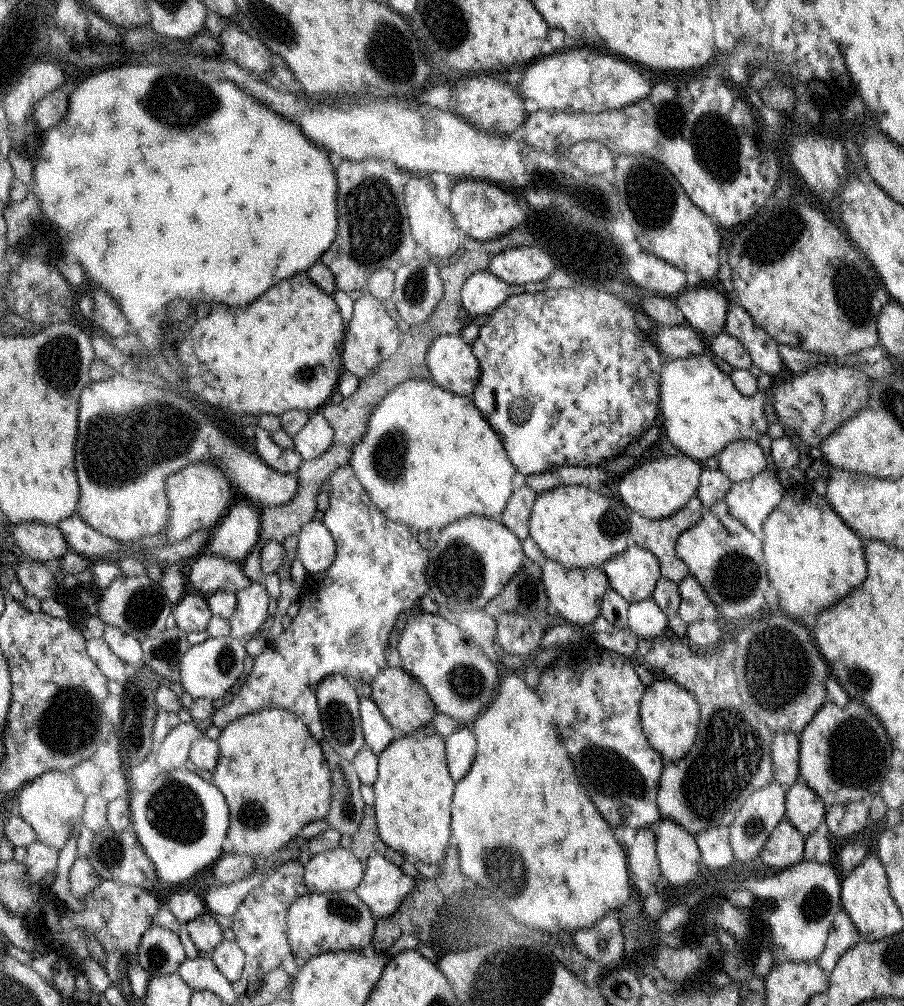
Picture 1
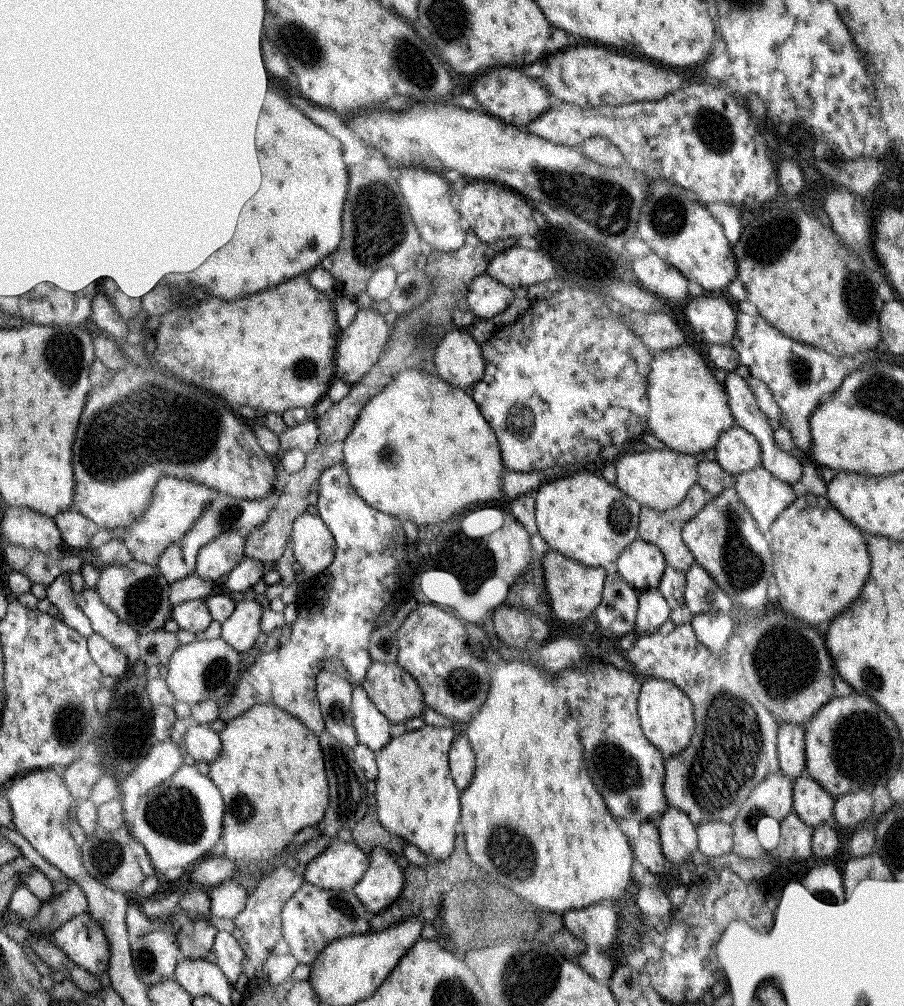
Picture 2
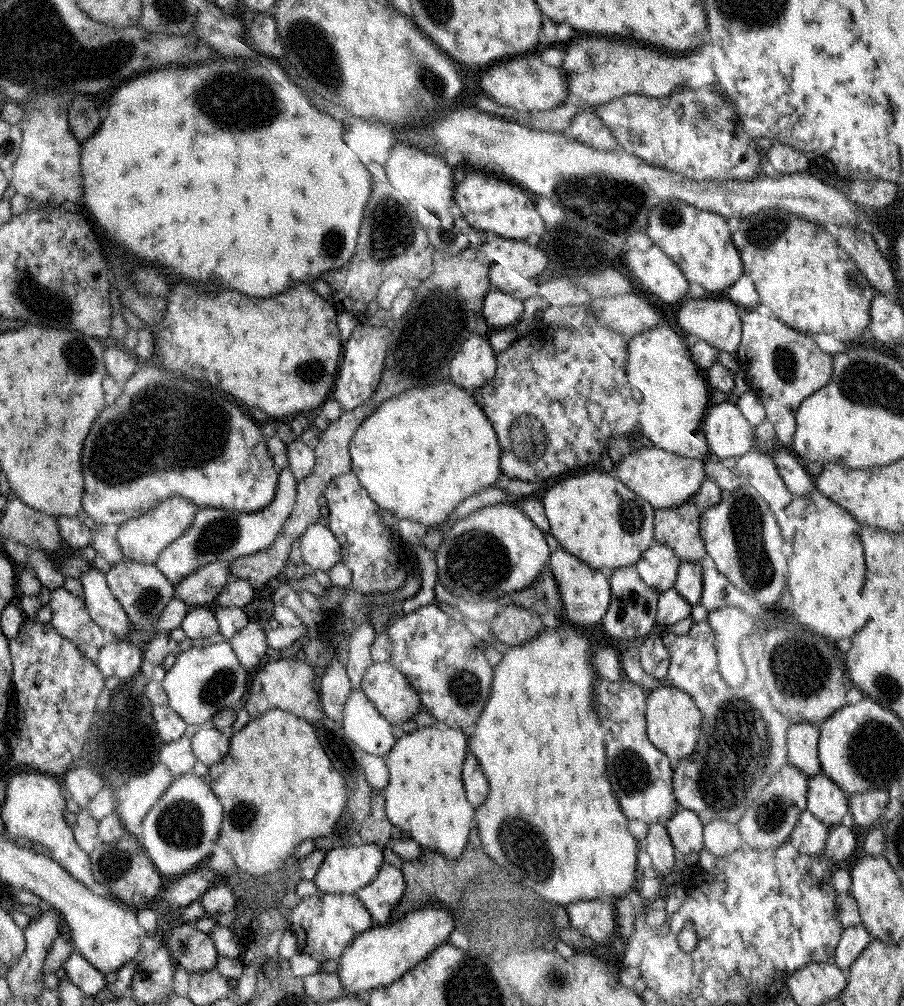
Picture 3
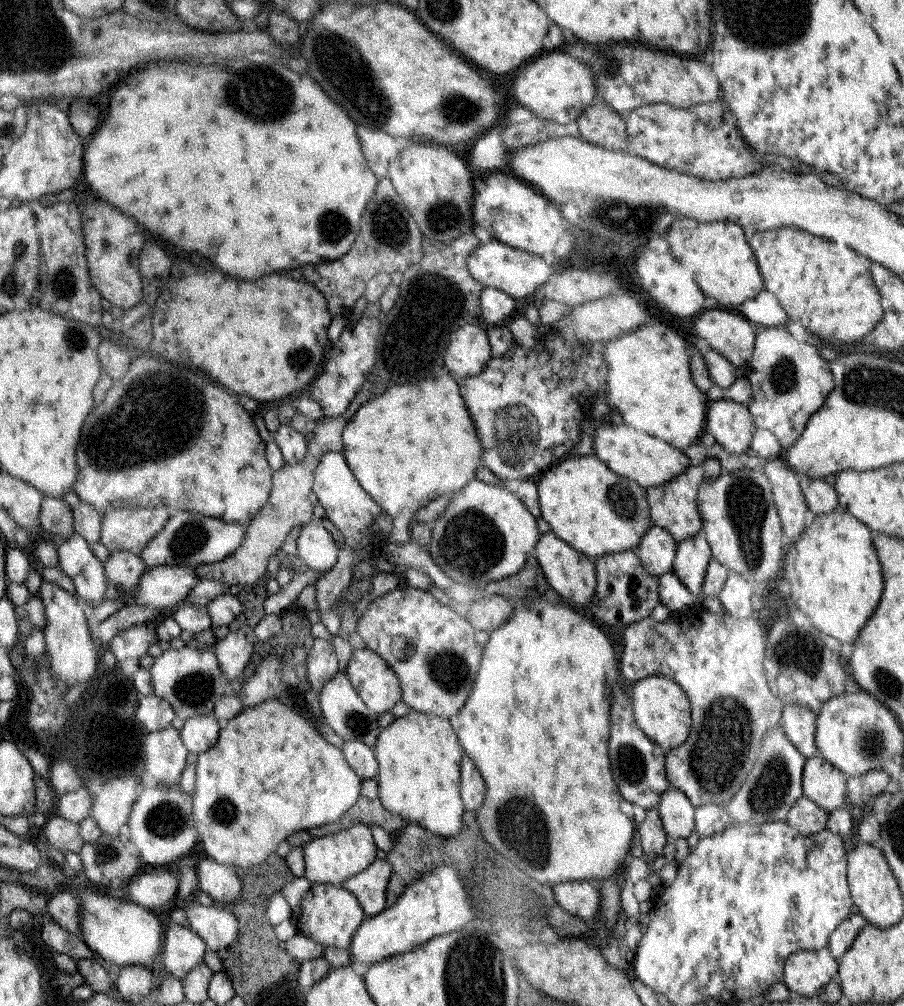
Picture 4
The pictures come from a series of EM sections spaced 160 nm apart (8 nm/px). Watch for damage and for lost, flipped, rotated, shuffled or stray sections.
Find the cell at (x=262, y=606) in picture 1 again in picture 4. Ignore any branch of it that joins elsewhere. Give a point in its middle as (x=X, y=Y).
(x=234, y=653)

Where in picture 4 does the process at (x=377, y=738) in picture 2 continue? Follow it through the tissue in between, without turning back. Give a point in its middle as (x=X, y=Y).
(x=341, y=708)

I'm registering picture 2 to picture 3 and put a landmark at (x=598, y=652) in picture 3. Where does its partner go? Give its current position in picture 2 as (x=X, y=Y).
(x=589, y=644)

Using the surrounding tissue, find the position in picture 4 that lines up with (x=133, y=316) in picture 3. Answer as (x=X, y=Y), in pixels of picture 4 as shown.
(x=124, y=308)

